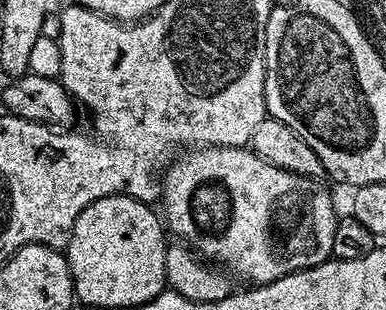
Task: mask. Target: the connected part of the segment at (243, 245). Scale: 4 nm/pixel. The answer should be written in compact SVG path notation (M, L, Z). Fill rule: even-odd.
M202 147L192 149L187 153L181 154L163 172L162 204L164 203L165 212L163 211L163 214L166 216L166 227L171 234L172 231L176 234L173 236L177 240L183 241L197 255L207 260L207 262L227 269L233 276L239 277L241 275L246 281L245 284L259 285L261 283L273 283L290 273L302 271L306 267L313 267L332 258L334 229L336 228L338 212L336 212L335 205L332 204L331 193L326 188L319 187L316 183L319 182L315 178L299 175L298 173L290 173L286 169L278 169L278 165L270 165L270 161L262 161L262 157L255 155L248 147Z

